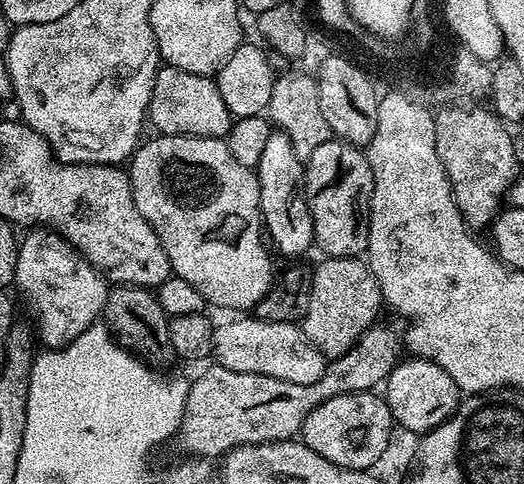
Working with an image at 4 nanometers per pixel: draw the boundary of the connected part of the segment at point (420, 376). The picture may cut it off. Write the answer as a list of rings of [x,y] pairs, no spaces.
[[[410,356],[407,359],[407,362],[406,359],[399,361],[386,379],[384,397],[395,423],[401,429],[403,426],[404,429],[411,430],[415,436],[421,436],[447,422],[458,411],[460,391],[456,380],[452,380],[452,376],[444,372],[444,368],[440,368],[429,358]]]

